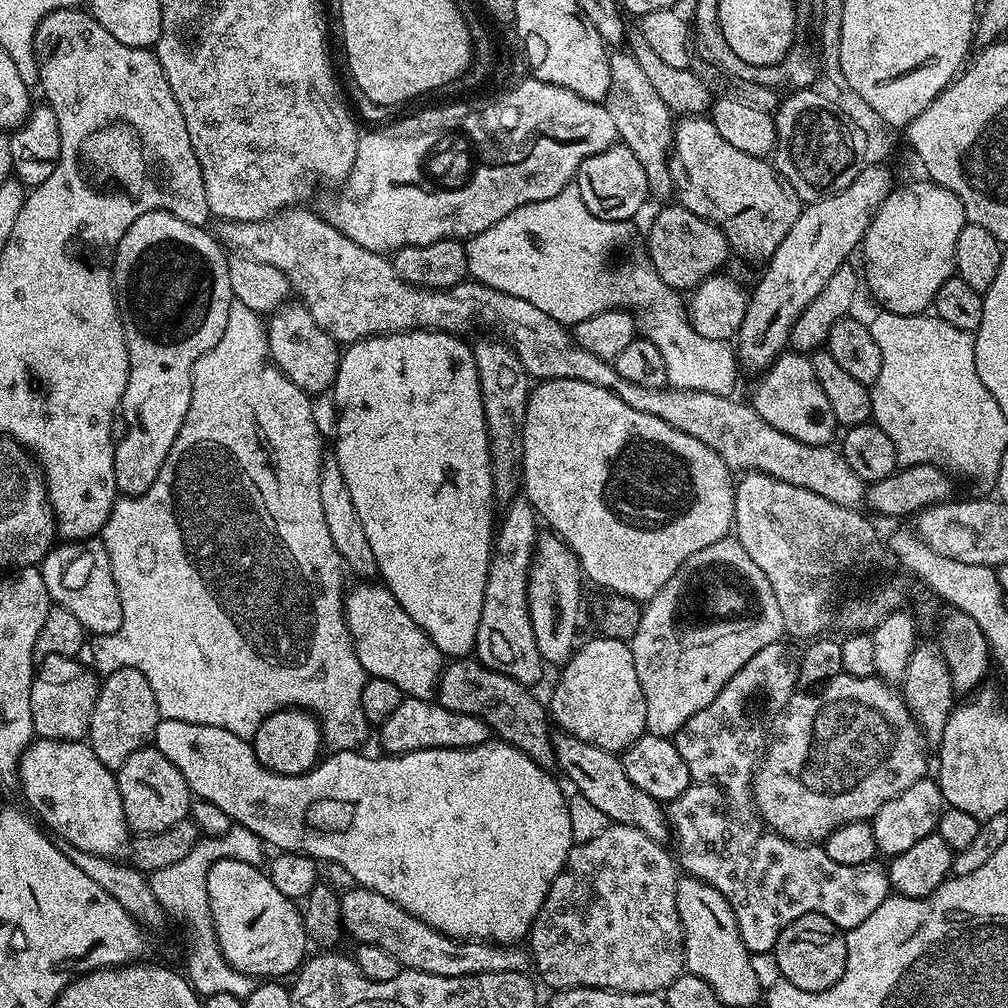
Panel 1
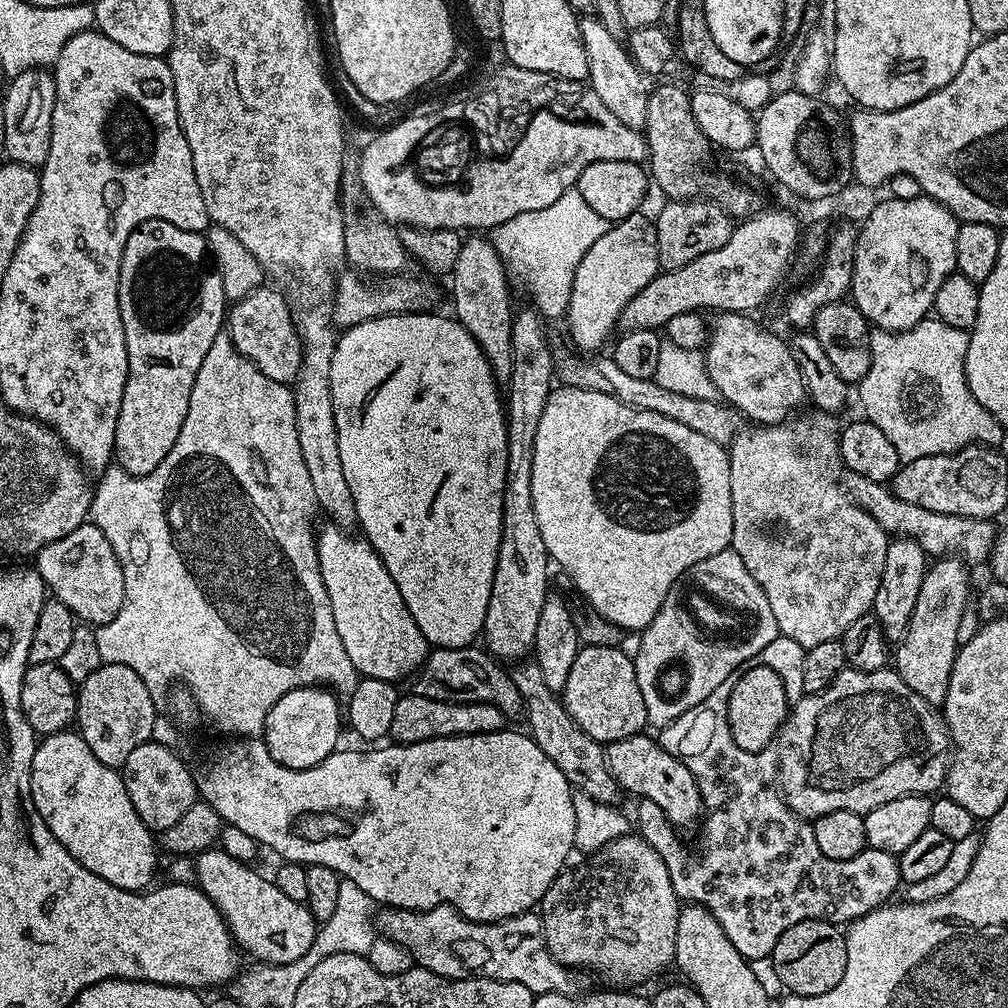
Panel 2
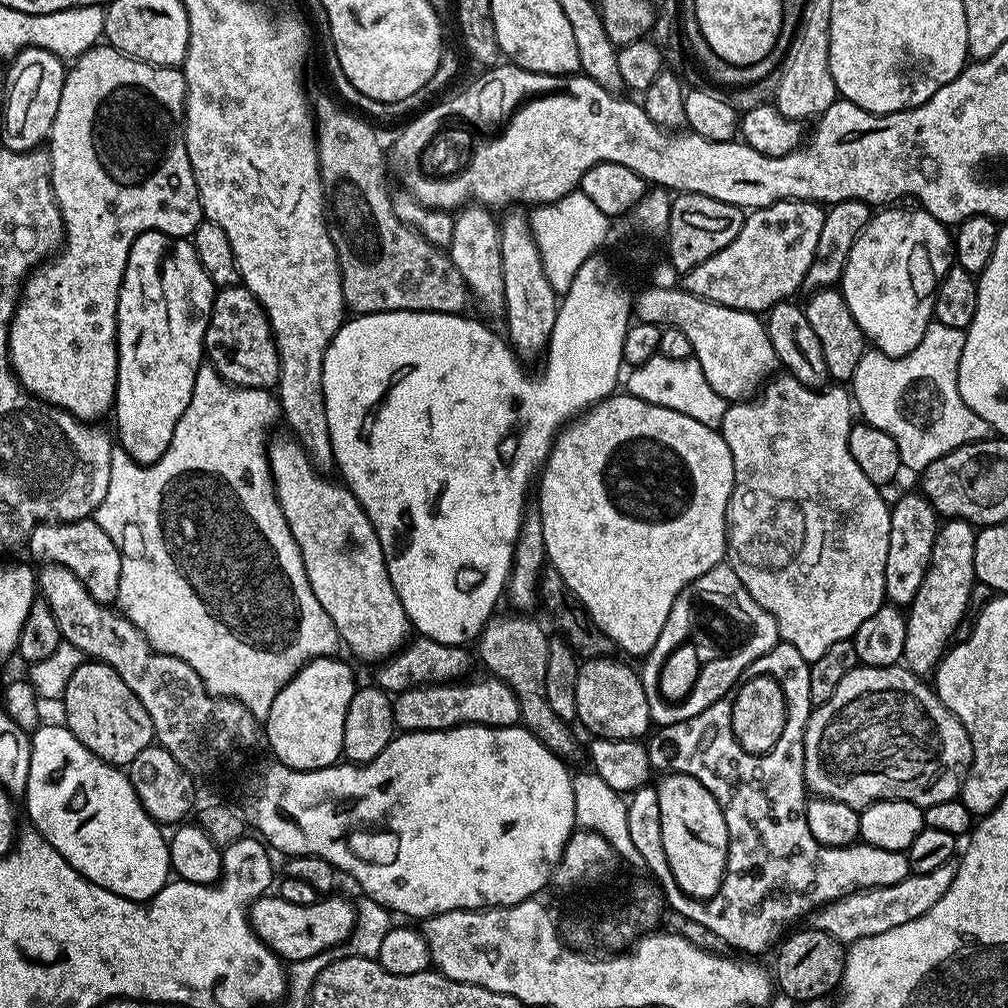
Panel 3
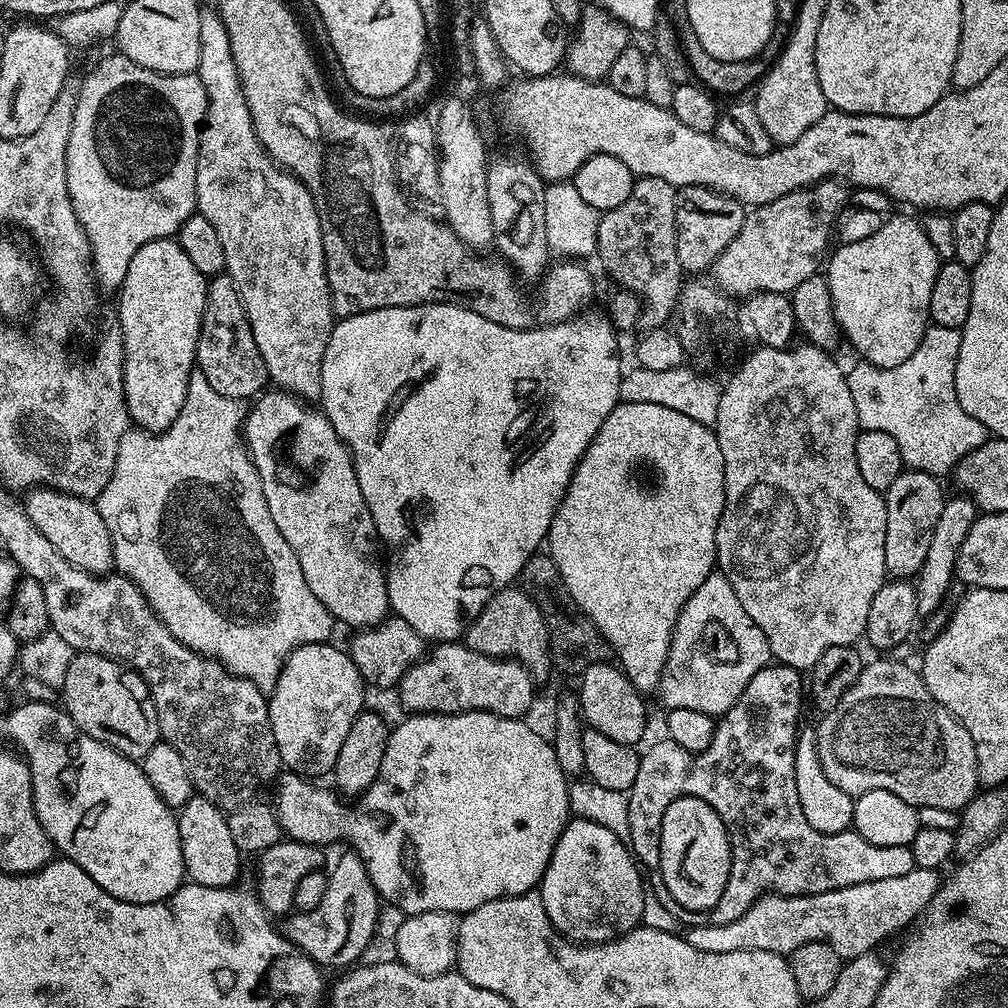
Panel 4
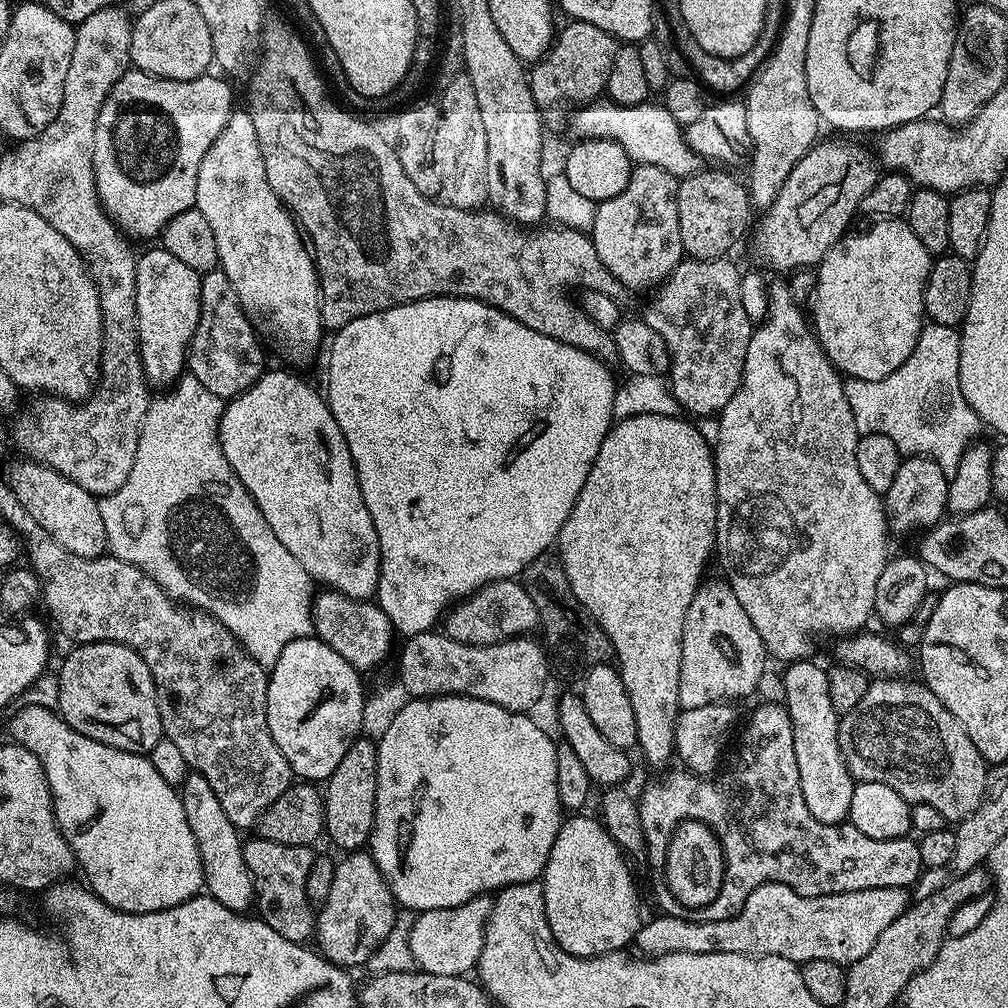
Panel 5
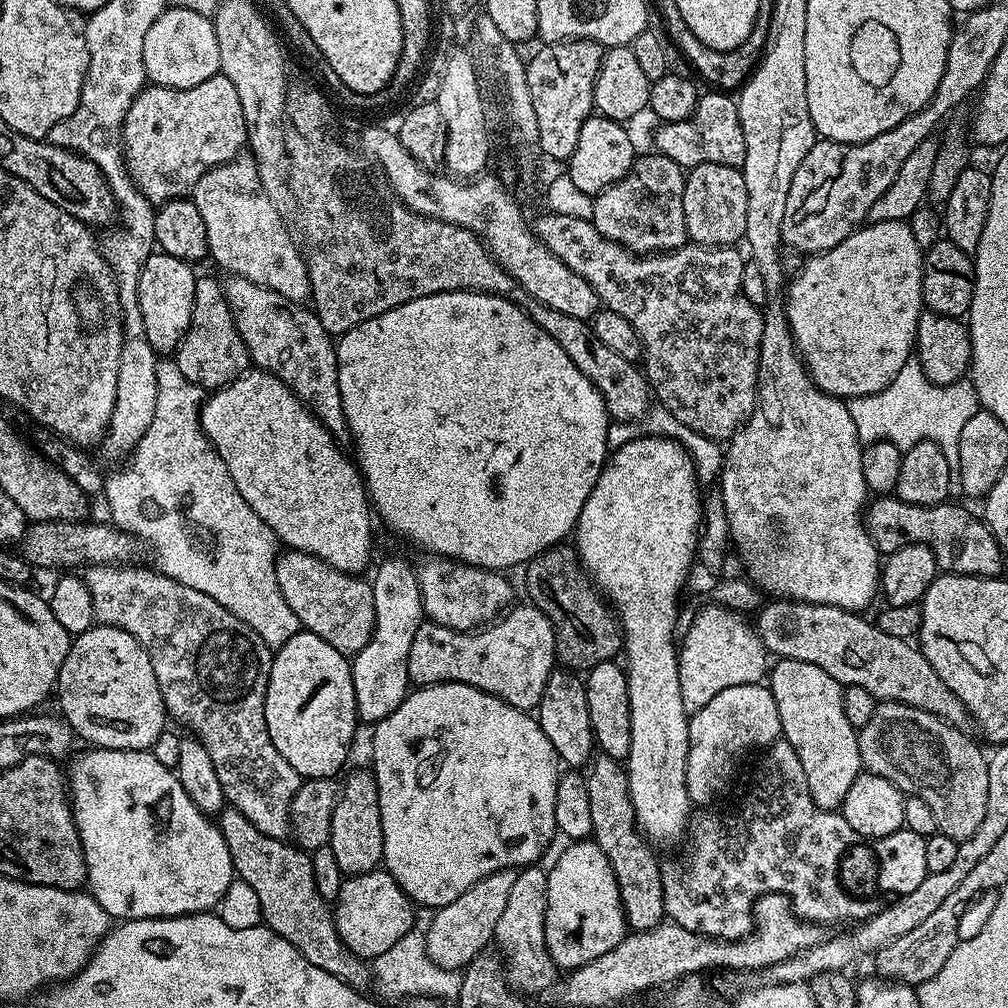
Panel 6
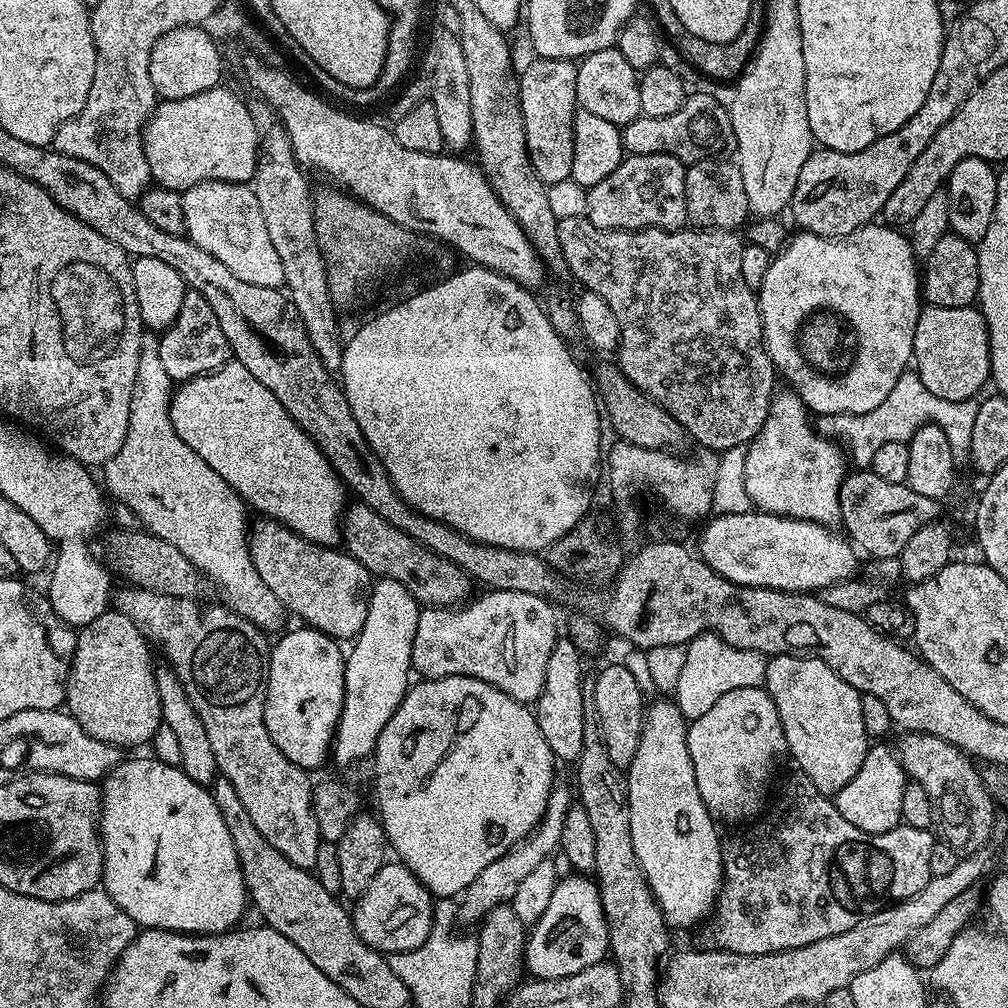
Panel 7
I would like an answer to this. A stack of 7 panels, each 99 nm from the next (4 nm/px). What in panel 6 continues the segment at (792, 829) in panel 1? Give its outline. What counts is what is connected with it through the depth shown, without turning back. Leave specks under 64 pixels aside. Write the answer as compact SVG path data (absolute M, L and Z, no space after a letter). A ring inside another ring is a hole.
M898 701L877 703L874 714L866 726L858 730L860 737L860 762L867 771L886 778L901 792L922 798L930 810L934 810L937 829L945 832L956 841L965 840L982 826L982 818L986 818L986 798L990 790L988 777L988 756L983 752L967 732L955 728L942 716L932 712L912 708Z

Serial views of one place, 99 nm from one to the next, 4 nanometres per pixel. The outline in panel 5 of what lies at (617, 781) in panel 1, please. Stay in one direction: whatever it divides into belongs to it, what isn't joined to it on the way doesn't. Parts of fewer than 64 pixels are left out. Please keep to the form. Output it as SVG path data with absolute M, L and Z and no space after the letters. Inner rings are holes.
M519 579L492 580L477 592L464 597L455 606L449 607L442 620L442 628L451 640L463 644L498 644L513 636L528 636L537 631L540 615L530 602L523 583Z

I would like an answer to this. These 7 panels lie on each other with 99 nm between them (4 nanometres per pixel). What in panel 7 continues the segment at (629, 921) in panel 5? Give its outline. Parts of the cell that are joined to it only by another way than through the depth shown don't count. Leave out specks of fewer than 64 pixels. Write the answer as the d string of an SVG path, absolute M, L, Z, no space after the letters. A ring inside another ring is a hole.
M584 874L557 879L550 906L531 925L524 946L527 971L538 979L566 978L603 961L609 955L608 923L600 901L600 886Z

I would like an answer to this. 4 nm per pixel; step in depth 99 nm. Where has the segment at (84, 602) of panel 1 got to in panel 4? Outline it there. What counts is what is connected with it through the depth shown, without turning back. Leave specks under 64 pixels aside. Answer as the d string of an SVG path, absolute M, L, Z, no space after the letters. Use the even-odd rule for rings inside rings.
M39 487L27 493L26 507L30 522L42 532L43 537L54 545L54 550L74 566L89 572L91 576L103 576L114 568L112 539L102 514L91 500L58 492L55 488Z

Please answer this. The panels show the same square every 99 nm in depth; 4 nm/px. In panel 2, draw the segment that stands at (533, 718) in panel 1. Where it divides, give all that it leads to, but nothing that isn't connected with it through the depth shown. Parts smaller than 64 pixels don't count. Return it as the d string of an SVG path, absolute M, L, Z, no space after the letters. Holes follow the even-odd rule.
M483 647L438 648L429 651L428 658L422 667L416 669L411 677L411 695L430 698L431 700L450 700L454 704L489 704L504 712L505 717L519 717L524 707L524 699L518 694L518 686L514 686L511 675L503 672L501 665Z

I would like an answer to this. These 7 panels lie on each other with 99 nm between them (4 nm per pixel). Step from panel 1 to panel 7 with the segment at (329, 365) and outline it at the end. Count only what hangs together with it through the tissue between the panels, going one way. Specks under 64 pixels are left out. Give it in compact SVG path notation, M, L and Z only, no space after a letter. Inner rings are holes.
M189 290L184 295L182 310L178 310L178 318L174 318L170 327L159 333L159 337L162 370L166 370L166 374L174 382L205 376L206 373L218 370L227 364L232 356L232 348L226 342L226 334L222 334L222 326L218 324L218 317L201 292Z

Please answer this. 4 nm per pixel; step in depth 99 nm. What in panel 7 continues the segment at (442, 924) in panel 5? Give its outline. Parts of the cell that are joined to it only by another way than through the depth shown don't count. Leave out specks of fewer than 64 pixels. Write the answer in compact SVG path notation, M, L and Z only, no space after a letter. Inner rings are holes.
M553 787L550 798L546 802L544 816L541 817L536 830L526 838L519 840L513 848L506 850L506 854L502 854L502 858L490 862L490 866L486 866L486 870L482 870L482 874L478 874L474 878L474 882L470 882L470 886L464 889L462 899L458 904L458 916L461 921L479 922L483 920L486 913L494 910L494 906L511 902L519 884L526 879L526 874L530 874L530 870L534 870L534 866L538 866L538 862L549 859L553 855L552 851L555 853L559 849L562 838L562 822L566 822L566 814L572 809L574 803L574 792L571 787L569 788Z

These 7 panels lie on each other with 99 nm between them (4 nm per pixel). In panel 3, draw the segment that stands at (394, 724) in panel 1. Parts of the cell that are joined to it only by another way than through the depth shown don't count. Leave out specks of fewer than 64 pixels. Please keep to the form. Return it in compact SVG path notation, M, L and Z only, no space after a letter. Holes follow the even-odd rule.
M487 678L488 680L476 680L473 684L468 682L453 682L450 684L426 684L422 688L411 688L399 693L393 699L394 722L400 732L433 732L434 730L446 730L457 728L463 724L481 724L491 728L514 728L521 723L518 698L501 680Z

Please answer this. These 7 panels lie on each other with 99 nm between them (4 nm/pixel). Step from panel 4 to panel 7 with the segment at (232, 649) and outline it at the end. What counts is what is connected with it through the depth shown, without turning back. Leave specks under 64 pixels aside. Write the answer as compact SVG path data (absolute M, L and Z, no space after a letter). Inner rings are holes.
M151 330L145 331L138 358L136 385L130 402L130 422L126 438L122 442L122 450L103 465L103 483L111 495L113 492L117 496L115 499L119 503L125 504L139 518L147 531L178 546L178 550L182 550L182 554L190 558L196 569L204 573L215 587L217 584L228 599L225 600L227 607L237 612L243 620L249 620L265 633L272 634L275 628L285 627L283 624L286 609L274 594L274 590L270 590L270 586L262 582L258 570L254 570L254 562L248 549L249 509L240 499L240 495L213 468L206 466L206 462L202 462L202 458L198 458L198 454L194 454L194 450L190 450L190 446L186 446L186 442L182 442L182 438L174 430L168 413L173 391L174 381L168 377L166 370L162 370L160 337Z

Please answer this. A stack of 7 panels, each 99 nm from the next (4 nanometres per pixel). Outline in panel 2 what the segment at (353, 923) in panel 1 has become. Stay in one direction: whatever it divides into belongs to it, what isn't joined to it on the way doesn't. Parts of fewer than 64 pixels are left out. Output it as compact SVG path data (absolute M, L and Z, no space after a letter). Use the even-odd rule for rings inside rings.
M441 906L430 908L427 912L416 912L412 908L381 907L374 916L377 933L383 939L398 942L412 955L413 965L430 970L439 976L451 980L465 980L471 976L490 978L502 982L522 982L526 990L534 994L542 992L566 992L576 994L581 991L581 977L571 968L563 968L550 954L544 937L544 923L535 911L523 912L495 924L483 924L477 920L468 920L454 908Z

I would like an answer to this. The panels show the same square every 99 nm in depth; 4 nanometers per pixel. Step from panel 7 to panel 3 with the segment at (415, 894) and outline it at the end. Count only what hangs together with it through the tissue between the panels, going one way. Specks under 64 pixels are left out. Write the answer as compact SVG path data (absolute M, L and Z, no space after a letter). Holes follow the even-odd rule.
M265 894L250 905L252 929L258 934L260 941L285 962L309 960L323 952L331 953L333 951L332 948L338 947L339 944L341 947L348 937L356 931L355 903L351 899L349 901L343 900L342 897L336 895L332 894L327 898L317 899L315 904L298 906L294 902L286 902L278 894Z

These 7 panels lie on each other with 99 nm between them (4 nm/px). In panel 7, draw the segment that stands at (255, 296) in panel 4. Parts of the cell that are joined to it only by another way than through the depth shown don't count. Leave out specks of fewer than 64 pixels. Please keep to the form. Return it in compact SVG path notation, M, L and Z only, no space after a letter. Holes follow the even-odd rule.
M207 180L183 189L182 208L184 210L184 232L188 239L198 246L207 248L218 262L223 262L234 274L234 278L242 278L242 282L250 282L254 286L280 288L284 282L282 258L278 258L278 250L274 250L274 242L266 230L266 218L262 218L262 206L258 206L255 187L248 184L235 184L229 180Z

